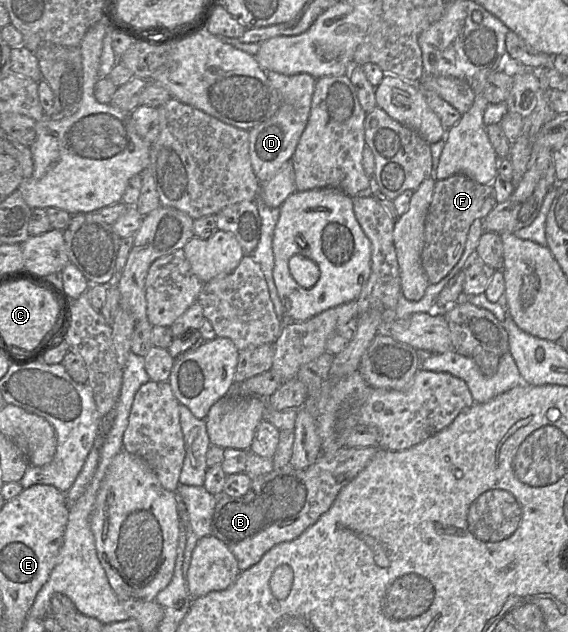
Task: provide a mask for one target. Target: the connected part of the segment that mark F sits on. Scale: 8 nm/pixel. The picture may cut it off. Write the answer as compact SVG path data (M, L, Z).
M455 174L444 180L436 180L434 194L425 221L422 265L430 284L437 284L461 258L471 224L475 219L485 218L498 204L491 184L480 184L462 175Z

